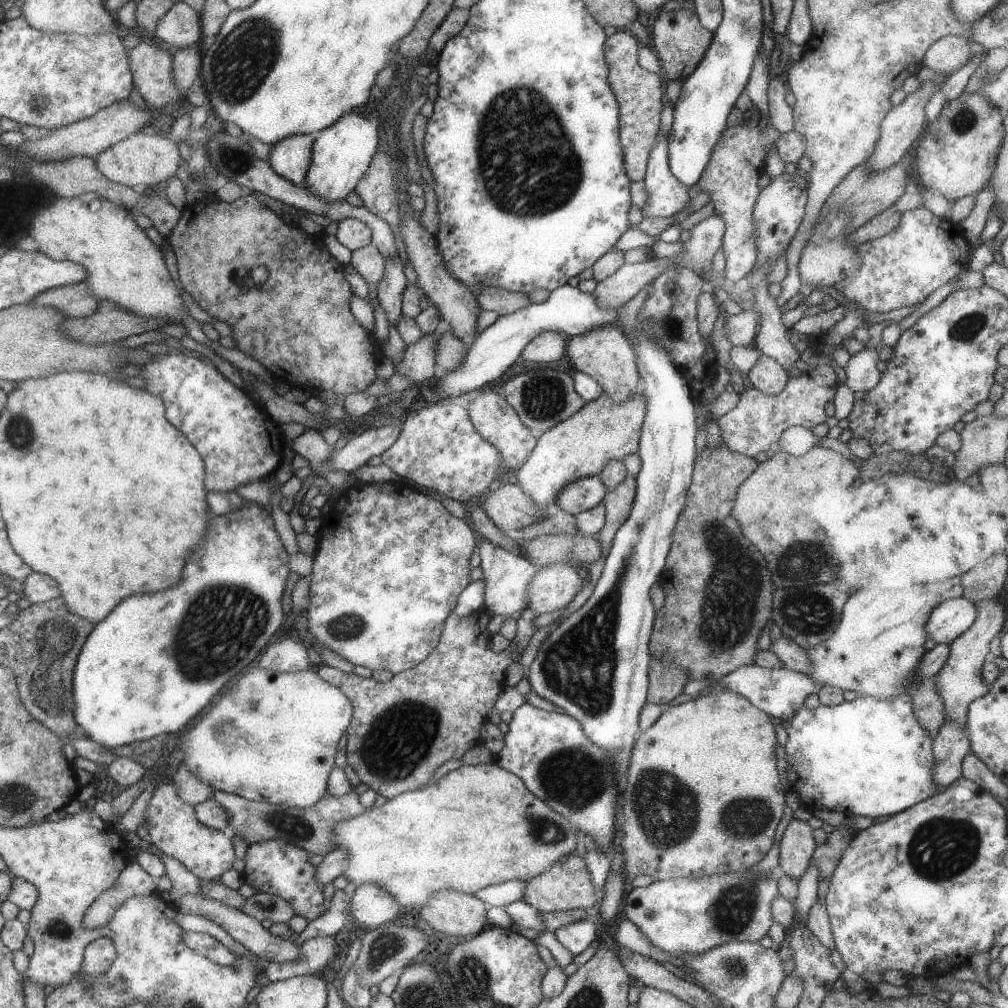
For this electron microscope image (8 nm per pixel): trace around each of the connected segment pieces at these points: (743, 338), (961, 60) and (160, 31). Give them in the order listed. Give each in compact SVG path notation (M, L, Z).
M751 307L737 315L726 315L722 325L725 338L732 346L748 346L751 344L759 322L759 312Z
M949 34L949 36L939 38L925 50L921 58L921 67L951 75L968 61L968 38Z
M183 1L174 5L155 25L152 40L163 40L176 49L200 46L199 14Z

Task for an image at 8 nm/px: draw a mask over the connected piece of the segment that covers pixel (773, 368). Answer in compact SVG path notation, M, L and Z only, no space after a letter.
M759 355L755 366L747 374L751 386L766 395L773 396L783 390L787 382L785 370L775 362L774 358L765 355Z

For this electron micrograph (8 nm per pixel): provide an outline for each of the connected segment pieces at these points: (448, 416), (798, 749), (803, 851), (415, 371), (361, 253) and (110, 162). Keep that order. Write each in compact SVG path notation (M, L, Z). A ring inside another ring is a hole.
M442 400L436 403L426 404L420 409L410 412L403 424L397 440L380 454L381 463L396 474L400 480L408 484L415 484L427 490L437 492L445 498L452 498L461 505L480 503L487 494L483 494L489 486L489 482L497 476L497 468L501 472L499 460L497 460L497 448L480 434L475 434L475 427L467 418L467 412L454 400Z
M901 694L891 700L860 696L837 706L819 705L815 710L802 706L789 720L786 732L784 751L788 788L797 794L800 804L812 810L839 808L846 815L874 819L897 814L940 792L931 778L934 773L933 742L915 718L910 694Z
M792 818L783 830L779 842L778 873L787 874L795 880L808 868L816 844L811 835L813 830L807 823Z
M440 329L435 330L407 346L402 359L393 364L394 372L412 381L415 386L421 384L425 378L431 378L435 364L435 344L439 334Z
M369 243L363 248L352 250L348 264L351 264L367 286L376 288L377 280L383 276L383 262L383 257L379 254L377 248Z
M139 131L114 144L111 148L103 150L96 157L95 162L97 162L97 168L113 182L140 189L170 179L182 161L177 146L165 133L152 136Z

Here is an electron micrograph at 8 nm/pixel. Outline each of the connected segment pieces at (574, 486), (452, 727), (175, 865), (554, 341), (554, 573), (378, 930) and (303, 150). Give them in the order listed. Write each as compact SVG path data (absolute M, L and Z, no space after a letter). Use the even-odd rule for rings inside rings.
M597 475L583 476L561 488L555 498L555 509L561 509L570 515L582 513L602 502L606 494L606 485Z
M471 612L465 618L457 618L450 614L443 625L438 645L430 656L410 669L395 673L384 683L371 677L364 679L354 673L346 673L321 663L312 668L319 678L338 687L350 699L353 714L343 741L346 763L357 774L360 782L380 796L390 799L396 794L425 786L440 764L451 758L460 759L471 746L477 744L479 728L487 720L487 710L493 706L497 694L501 692L505 676L503 672L509 664L519 658L519 650L512 640L499 654L493 654L487 648L485 640L492 636L489 636L487 628L481 628L474 615L485 613L489 620L487 612Z
M161 852L160 860L165 867L165 876L171 881L171 889L167 891L171 901L191 894L191 896L201 896L199 890L199 879L188 869L179 862L166 854Z
M543 331L527 342L520 356L523 360L534 362L534 366L537 366L541 362L543 364L557 362L565 354L565 336L561 333Z
M558 562L539 566L525 588L527 608L535 614L549 614L567 606L581 588L582 571Z
M391 921L381 926L375 926L366 930L361 937L361 945L358 950L357 958L353 962L353 970L359 978L359 984L361 988L371 988L371 986L378 986L381 980L385 980L387 976L395 974L395 972L403 972L403 968L410 964L425 948L427 943L432 938L438 938L439 936L432 932L430 929L421 930L418 928L407 927L397 921Z
M318 132L295 134L281 138L269 148L268 163L275 174L291 184L302 185L310 166L313 144Z

